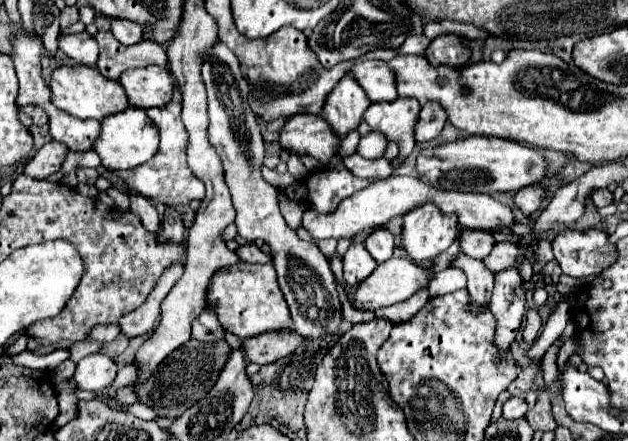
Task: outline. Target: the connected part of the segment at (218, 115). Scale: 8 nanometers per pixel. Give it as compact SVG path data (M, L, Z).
M222 43L206 51L202 79L208 91L210 143L216 147L224 163L226 185L230 187L232 203L236 209L238 235L246 241L262 239L264 243L268 243L272 263L278 273L278 283L294 319L294 329L302 337L324 337L328 333L336 333L336 321L340 319L340 299L334 287L330 263L314 241L302 241L296 231L286 225L278 209L278 191L268 181L264 181L260 173L264 159L264 141L260 135L258 117L248 105L250 85L240 69L236 55Z

